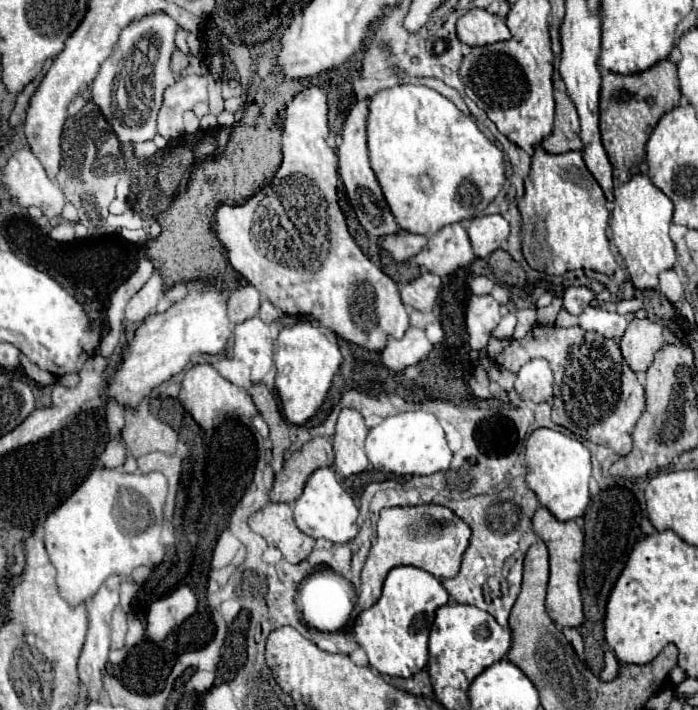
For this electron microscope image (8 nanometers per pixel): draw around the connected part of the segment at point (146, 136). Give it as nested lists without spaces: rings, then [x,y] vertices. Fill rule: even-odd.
[[[151,12],[135,22],[129,22],[113,48],[113,54],[103,62],[91,86],[91,98],[113,126],[121,144],[137,144],[153,140],[157,112],[163,102],[163,92],[175,82],[169,68],[169,58],[175,52],[177,22],[165,12]]]

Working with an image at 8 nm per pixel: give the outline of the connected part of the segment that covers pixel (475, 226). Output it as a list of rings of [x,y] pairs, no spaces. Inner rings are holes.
[[[499,214],[477,216],[471,220],[467,234],[475,250],[475,256],[487,260],[489,254],[495,252],[497,248],[505,250],[505,240],[508,240],[509,236],[509,222]]]

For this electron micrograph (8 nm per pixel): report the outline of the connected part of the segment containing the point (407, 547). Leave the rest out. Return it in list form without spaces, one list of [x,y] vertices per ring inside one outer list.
[[[439,504],[411,506],[411,508],[383,508],[377,522],[377,540],[373,542],[367,562],[361,572],[361,588],[359,588],[359,608],[371,608],[379,596],[381,586],[387,572],[395,566],[417,566],[439,580],[453,578],[459,572],[461,558],[465,548],[469,546],[471,528],[453,512]]]

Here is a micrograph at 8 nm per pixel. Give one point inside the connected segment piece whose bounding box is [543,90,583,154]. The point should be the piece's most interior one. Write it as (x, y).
(565, 136)

